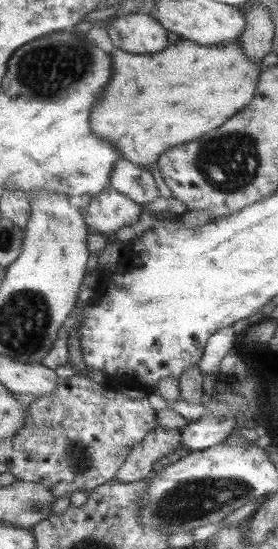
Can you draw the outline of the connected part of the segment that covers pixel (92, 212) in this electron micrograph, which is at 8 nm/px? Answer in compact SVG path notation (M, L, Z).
M108 185L99 195L92 196L82 215L89 232L112 235L124 226L132 226L140 220L144 208L124 193Z

